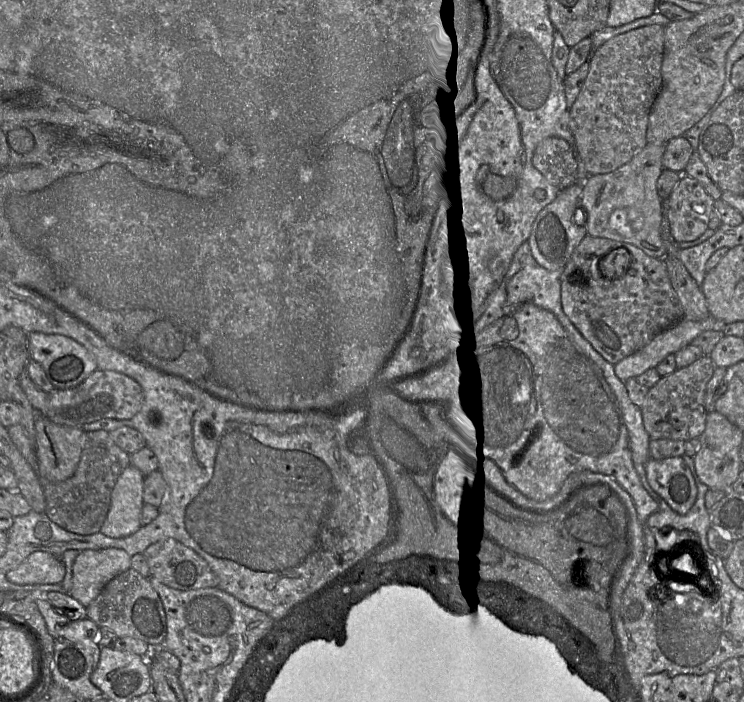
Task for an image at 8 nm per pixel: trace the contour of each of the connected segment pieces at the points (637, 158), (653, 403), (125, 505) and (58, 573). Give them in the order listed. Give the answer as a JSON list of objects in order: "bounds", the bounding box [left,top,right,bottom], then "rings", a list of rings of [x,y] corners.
[{"bounds":[578,143,667,259],"rings":[[[648,143],[618,169],[578,181],[582,182],[580,208],[585,210],[589,235],[631,243],[651,257],[663,259],[667,255],[667,243],[661,236],[663,200],[657,192],[657,180],[664,169],[664,151],[665,144]]]},{"bounds":[640,354,716,441],"rings":[[[705,354],[692,364],[662,376],[649,388],[645,401],[640,407],[643,425],[651,439],[667,438],[688,441],[699,438],[706,427],[707,410],[705,393],[716,365]]]},{"bounds":[100,464,144,538],"rings":[[[130,464],[121,473],[111,493],[111,504],[100,533],[122,538],[135,533],[141,527],[144,506],[144,475]]]},{"bounds":[7,551,65,584],"rings":[[[45,551],[31,553],[20,565],[9,571],[7,579],[15,584],[59,584],[65,576],[60,558]]]}]

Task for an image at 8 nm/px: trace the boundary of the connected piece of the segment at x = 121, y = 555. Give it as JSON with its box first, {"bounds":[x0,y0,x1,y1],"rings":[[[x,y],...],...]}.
{"bounds":[69,550,131,607],"rings":[[[81,550],[72,565],[69,595],[87,607],[108,582],[130,568],[131,556],[125,550]]]}

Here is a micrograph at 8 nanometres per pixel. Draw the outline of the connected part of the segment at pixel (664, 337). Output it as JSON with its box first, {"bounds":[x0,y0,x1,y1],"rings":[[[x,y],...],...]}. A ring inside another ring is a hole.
{"bounds":[614,316,720,381],"rings":[[[712,316],[700,321],[685,317],[658,333],[646,346],[614,364],[616,376],[626,381],[656,366],[668,355],[691,344],[694,338],[706,330],[720,330]]]}

